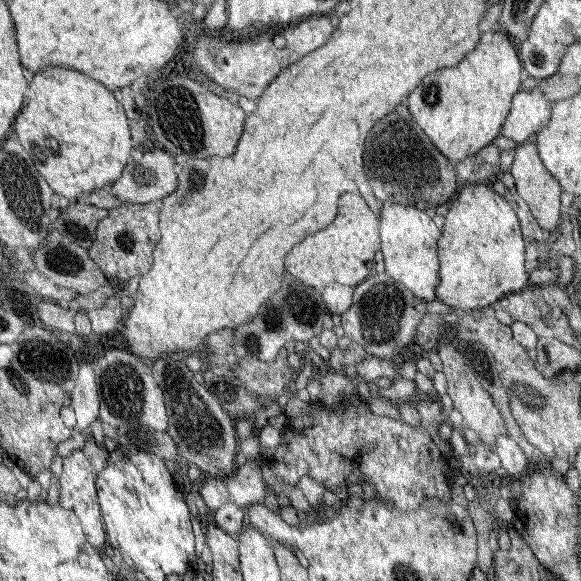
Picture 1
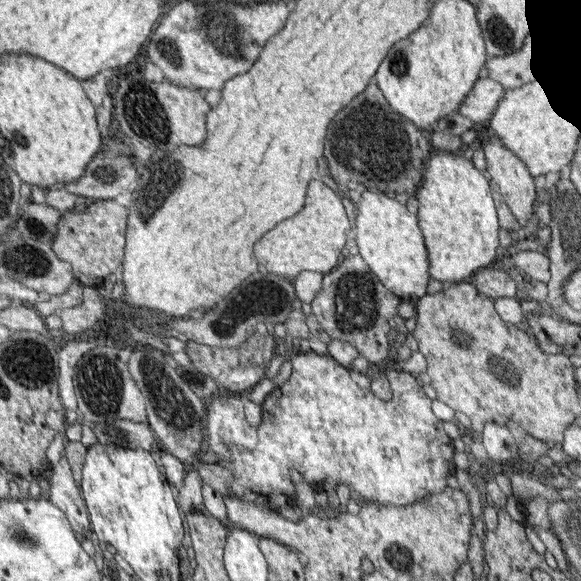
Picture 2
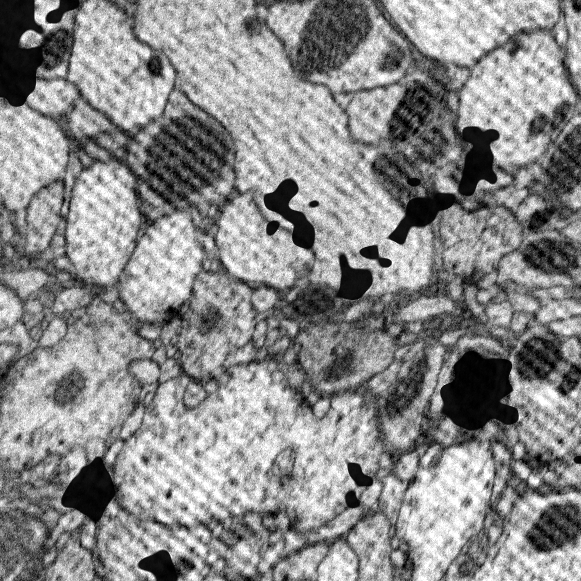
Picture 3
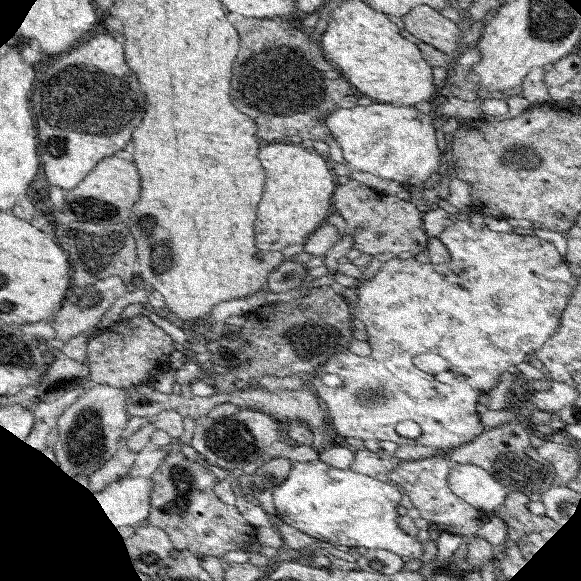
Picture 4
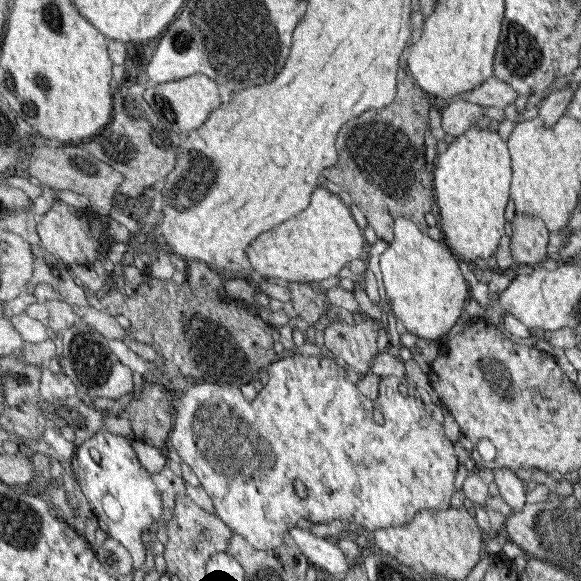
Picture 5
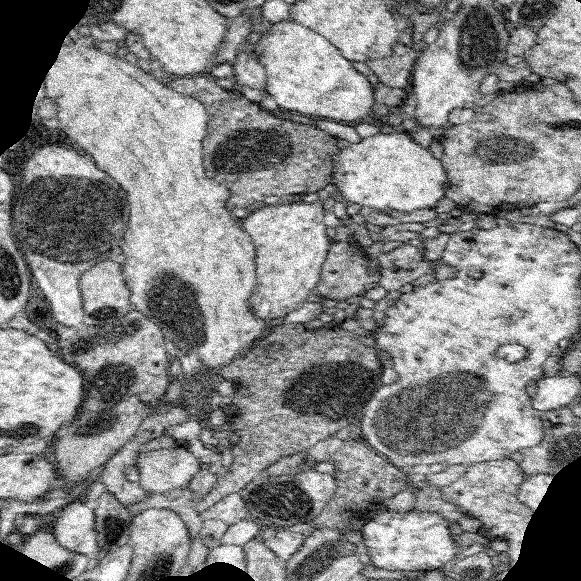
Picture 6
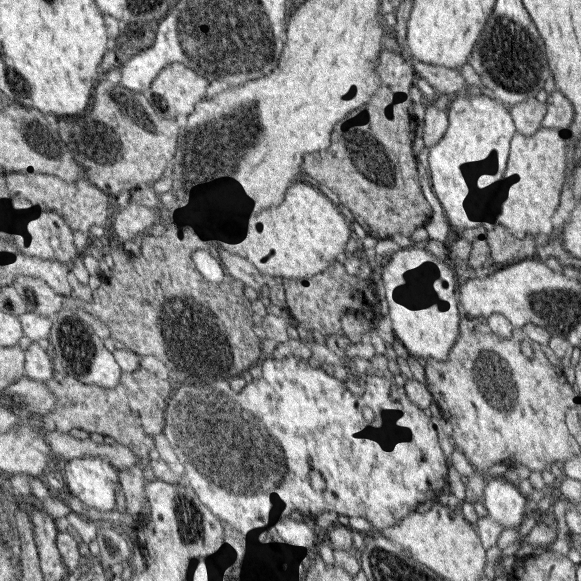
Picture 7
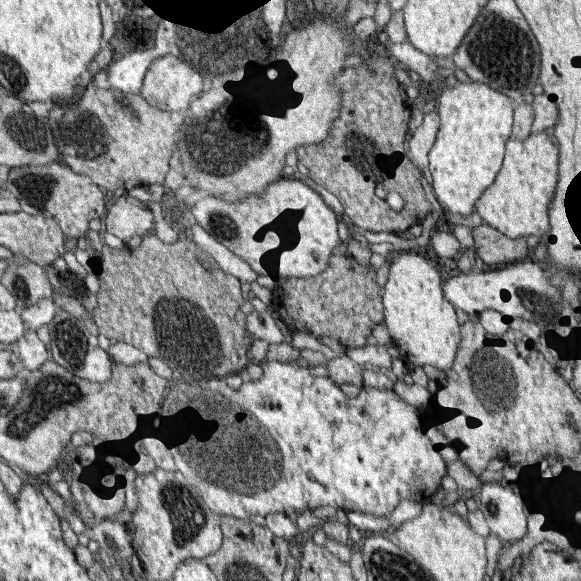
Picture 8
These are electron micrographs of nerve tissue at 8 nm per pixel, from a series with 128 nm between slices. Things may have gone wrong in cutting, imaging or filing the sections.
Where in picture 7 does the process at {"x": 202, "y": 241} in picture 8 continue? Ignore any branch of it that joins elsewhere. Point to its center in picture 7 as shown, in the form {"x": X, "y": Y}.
{"x": 238, "y": 267}

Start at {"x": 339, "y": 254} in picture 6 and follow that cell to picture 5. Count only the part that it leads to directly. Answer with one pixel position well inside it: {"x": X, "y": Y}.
{"x": 311, "y": 303}

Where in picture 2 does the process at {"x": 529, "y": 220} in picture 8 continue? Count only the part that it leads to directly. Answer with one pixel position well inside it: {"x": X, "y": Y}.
{"x": 540, "y": 123}

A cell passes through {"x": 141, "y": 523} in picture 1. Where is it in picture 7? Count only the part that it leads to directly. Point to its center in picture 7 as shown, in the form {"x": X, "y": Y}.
{"x": 93, "y": 481}

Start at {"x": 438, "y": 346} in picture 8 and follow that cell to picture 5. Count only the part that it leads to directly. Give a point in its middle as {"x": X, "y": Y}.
{"x": 423, "y": 279}

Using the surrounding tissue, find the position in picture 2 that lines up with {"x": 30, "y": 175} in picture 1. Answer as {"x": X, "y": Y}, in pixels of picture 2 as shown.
{"x": 4, "y": 180}

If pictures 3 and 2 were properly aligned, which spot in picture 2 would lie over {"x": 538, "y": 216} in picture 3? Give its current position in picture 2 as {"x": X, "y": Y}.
{"x": 18, "y": 221}

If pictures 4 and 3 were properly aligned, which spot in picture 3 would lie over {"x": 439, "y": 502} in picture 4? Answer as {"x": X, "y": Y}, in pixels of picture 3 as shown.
{"x": 381, "y": 564}

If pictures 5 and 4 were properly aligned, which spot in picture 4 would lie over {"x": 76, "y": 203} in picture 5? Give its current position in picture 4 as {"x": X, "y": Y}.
{"x": 95, "y": 339}

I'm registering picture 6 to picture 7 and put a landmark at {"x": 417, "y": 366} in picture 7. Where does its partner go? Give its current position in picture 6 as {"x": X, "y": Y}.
{"x": 453, "y": 213}

